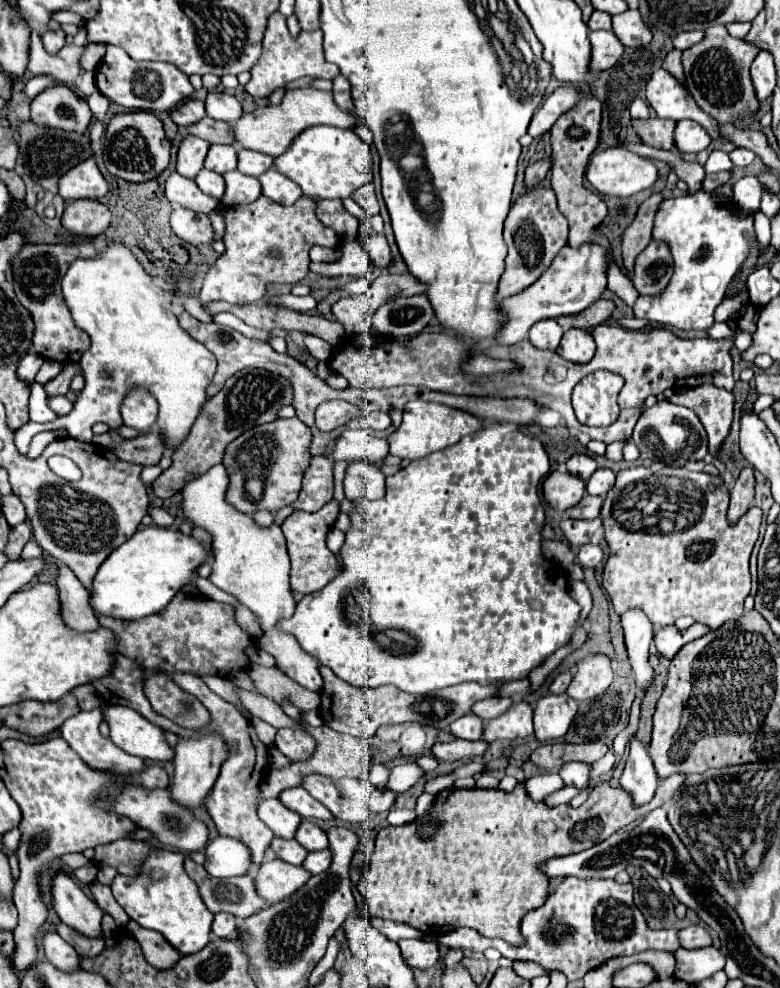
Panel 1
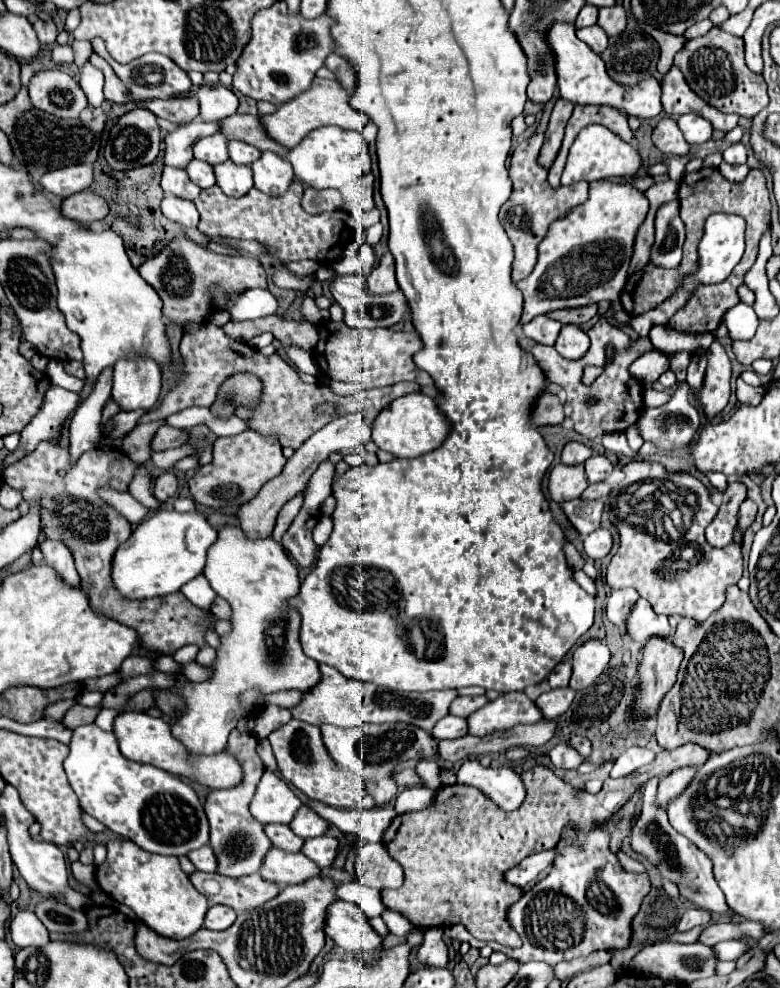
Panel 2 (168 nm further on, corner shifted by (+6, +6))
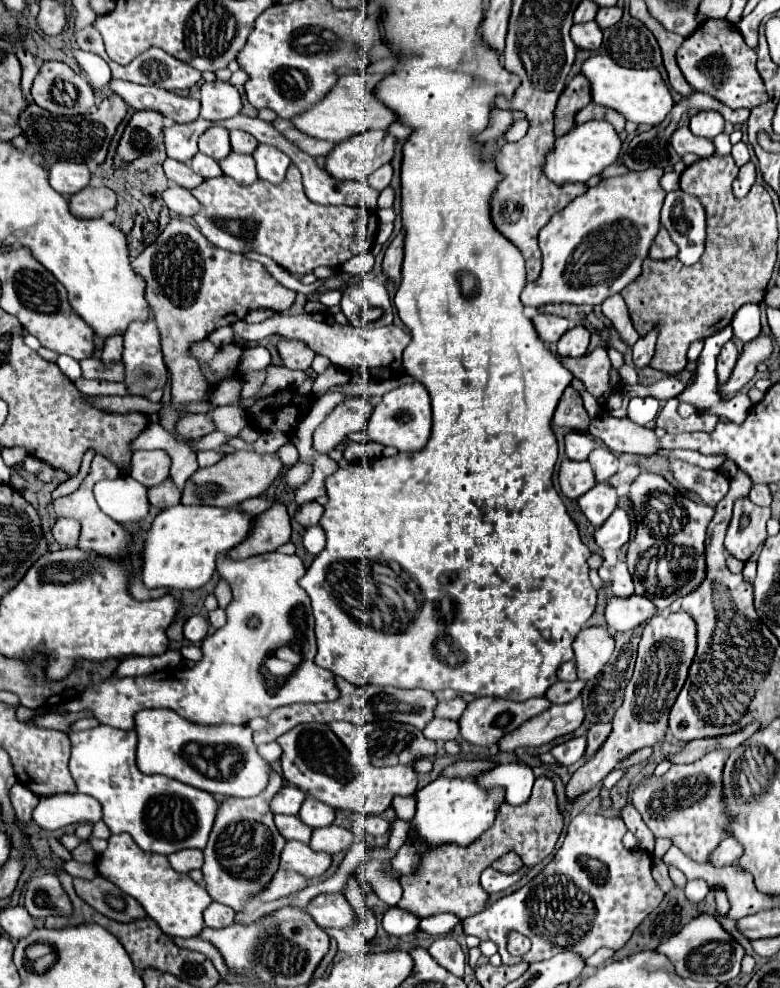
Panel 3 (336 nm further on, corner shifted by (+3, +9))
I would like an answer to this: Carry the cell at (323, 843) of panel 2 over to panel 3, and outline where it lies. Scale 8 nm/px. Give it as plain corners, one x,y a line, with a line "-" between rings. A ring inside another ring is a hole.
330,825
330,827
320,827
312,831
310,847
316,851
326,851
330,855
348,849
356,841
356,835
344,827

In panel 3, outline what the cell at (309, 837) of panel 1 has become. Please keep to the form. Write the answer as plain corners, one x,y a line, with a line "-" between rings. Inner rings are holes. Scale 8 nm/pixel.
308,797
308,799
302,803
302,809
300,809
298,817
300,817
308,827
316,829
316,827
328,827
328,825
332,825
334,813
336,813
336,811
334,811
332,807
324,805
324,803
320,803
320,801
312,799
312,797

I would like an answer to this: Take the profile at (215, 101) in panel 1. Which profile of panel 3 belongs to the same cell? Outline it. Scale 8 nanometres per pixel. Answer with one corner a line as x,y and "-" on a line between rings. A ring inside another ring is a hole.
216,79
214,83
204,83
200,87
200,95
202,95
200,97
202,101
200,117
202,119
222,121
222,119
230,119
238,115
242,109
238,89
220,79

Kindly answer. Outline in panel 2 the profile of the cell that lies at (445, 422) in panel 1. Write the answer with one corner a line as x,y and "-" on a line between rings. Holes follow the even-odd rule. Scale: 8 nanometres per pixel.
421,392
407,394
393,400
393,404
389,404
389,408
385,408
385,412
377,416
377,420
373,422
373,442
381,450
391,452
397,458
417,458
439,448
445,442
451,432
449,424
451,420
433,398

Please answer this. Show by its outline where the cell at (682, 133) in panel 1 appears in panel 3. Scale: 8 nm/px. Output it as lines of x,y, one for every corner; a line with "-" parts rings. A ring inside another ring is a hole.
700,111
690,119
690,131
698,137
714,139
724,131
724,119
718,111

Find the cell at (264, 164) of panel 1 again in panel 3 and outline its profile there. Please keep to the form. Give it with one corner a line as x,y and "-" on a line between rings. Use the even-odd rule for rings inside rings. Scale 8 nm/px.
232,129
230,131
230,143
232,143
232,149
236,153
248,153
248,155
254,153
254,149
258,145
258,141
250,133
240,131
240,129

